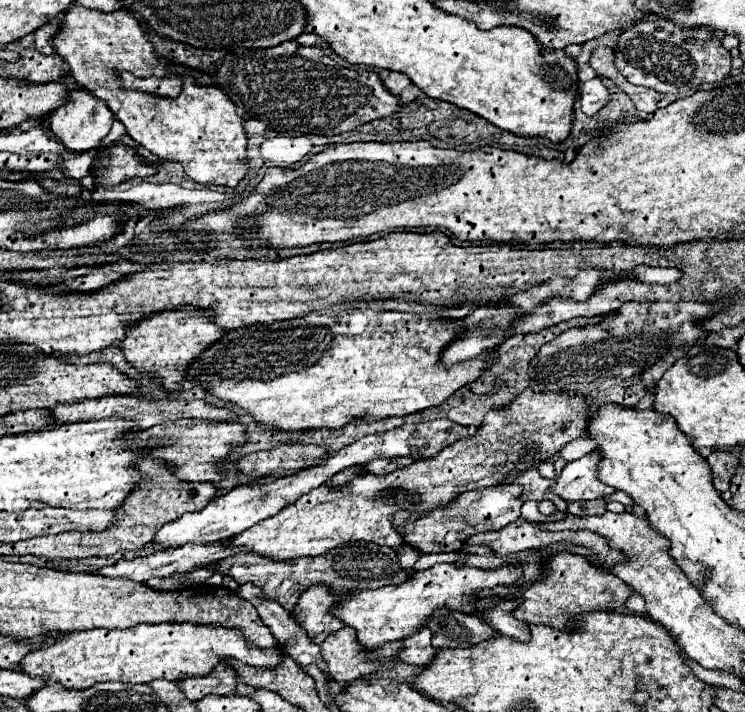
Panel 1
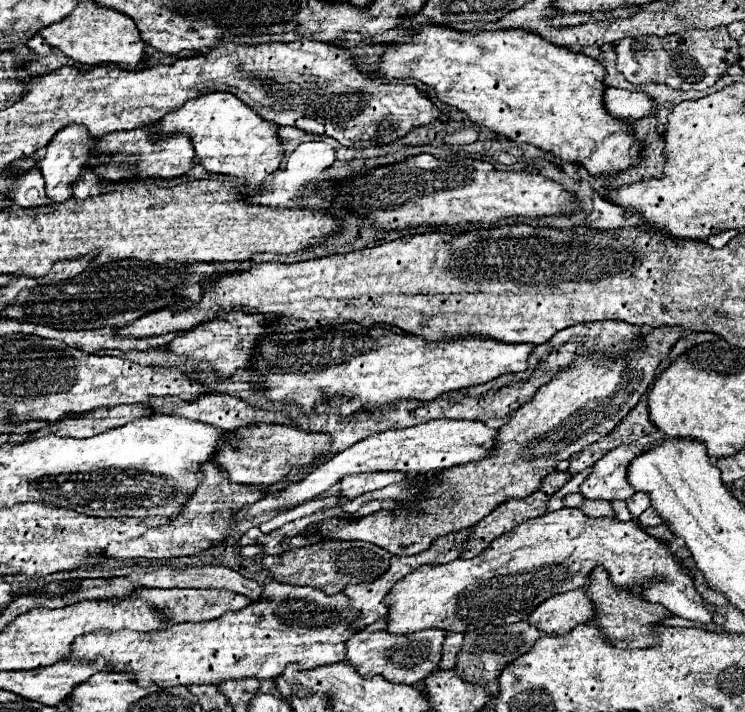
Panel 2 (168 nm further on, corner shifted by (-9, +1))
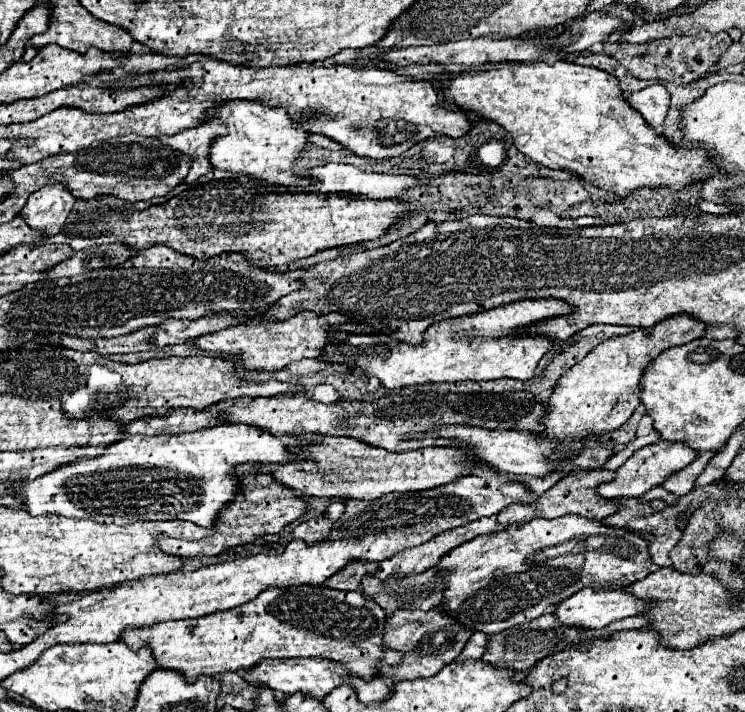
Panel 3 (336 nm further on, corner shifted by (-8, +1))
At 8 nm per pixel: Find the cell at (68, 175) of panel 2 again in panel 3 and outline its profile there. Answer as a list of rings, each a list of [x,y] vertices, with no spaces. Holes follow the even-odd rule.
[[[51,181],[31,193],[21,215],[33,229],[43,229],[47,235],[55,235],[67,221],[73,203],[75,197],[63,183]]]

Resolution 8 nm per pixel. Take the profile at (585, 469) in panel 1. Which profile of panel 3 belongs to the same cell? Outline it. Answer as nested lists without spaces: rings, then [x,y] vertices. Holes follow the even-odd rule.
[[[659,441],[655,445],[647,445],[639,451],[635,451],[617,471],[615,479],[609,483],[601,483],[595,491],[605,499],[619,499],[619,497],[641,497],[645,491],[649,491],[655,485],[661,485],[669,475],[683,469],[683,465],[689,465],[697,453],[693,449],[687,449],[687,445],[679,445],[679,441]]]

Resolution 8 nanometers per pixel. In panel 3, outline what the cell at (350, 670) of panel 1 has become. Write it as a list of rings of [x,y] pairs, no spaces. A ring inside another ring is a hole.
[[[397,609],[395,613],[385,617],[385,635],[383,635],[383,649],[393,649],[403,653],[403,661],[399,665],[387,665],[385,661],[379,661],[379,675],[395,681],[403,679],[419,679],[419,677],[431,677],[441,667],[453,663],[459,655],[459,649],[463,649],[467,637],[473,631],[463,629],[463,625],[455,625],[455,621],[447,621],[439,609],[431,611],[409,611],[409,609]]]

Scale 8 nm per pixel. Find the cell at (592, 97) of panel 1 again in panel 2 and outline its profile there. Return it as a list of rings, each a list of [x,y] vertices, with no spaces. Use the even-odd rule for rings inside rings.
[[[608,87],[604,93],[604,101],[608,113],[620,119],[644,119],[648,115],[656,115],[656,103],[642,91],[624,91]]]

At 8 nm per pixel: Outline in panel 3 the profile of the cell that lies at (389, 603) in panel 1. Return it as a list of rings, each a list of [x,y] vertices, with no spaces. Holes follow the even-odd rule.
[[[579,515],[531,519],[521,529],[507,527],[489,537],[475,537],[443,555],[437,563],[437,573],[441,575],[441,583],[445,585],[443,601],[439,607],[463,627],[491,635],[519,623],[527,623],[543,613],[551,613],[551,609],[559,601],[575,595],[585,587],[591,587],[593,591],[611,591],[615,587],[639,581],[655,569],[657,565],[651,561],[647,541],[633,531],[607,527],[601,521]]]

